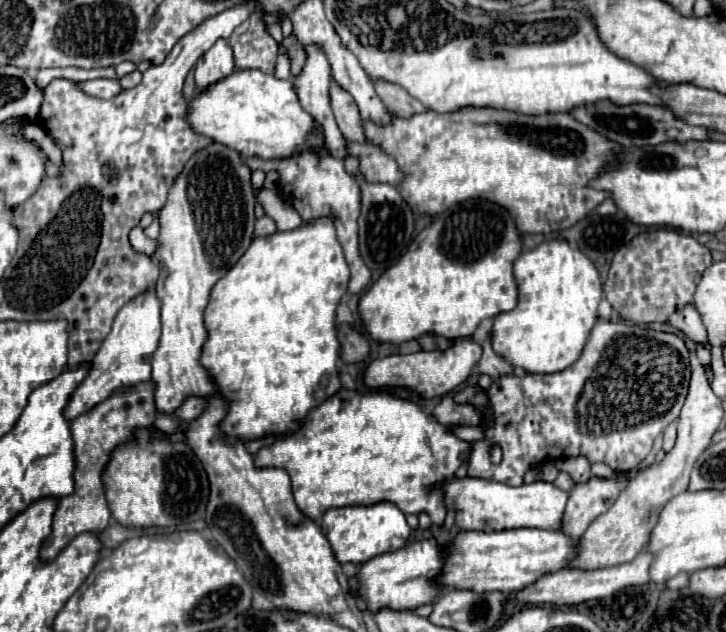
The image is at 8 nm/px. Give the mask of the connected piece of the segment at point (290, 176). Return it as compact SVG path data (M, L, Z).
M301 152L297 158L289 160L261 160L261 158L245 158L243 160L249 170L263 170L265 174L275 170L279 172L279 182L277 190L283 200L287 200L299 216L307 222L319 216L331 216L337 228L337 238L345 250L345 258L351 268L351 280L349 280L349 294L361 294L369 282L371 282L371 272L369 268L361 262L361 256L357 254L357 218L361 210L361 194L357 190L357 182L345 174L341 158L335 158L327 152L317 158L313 152Z

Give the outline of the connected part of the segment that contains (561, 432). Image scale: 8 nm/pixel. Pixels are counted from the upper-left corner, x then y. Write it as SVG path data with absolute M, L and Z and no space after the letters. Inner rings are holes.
M599 318L583 354L569 368L555 374L525 374L521 378L515 374L501 376L491 384L487 394L495 412L495 424L487 426L481 422L485 438L473 442L469 476L519 486L525 472L539 466L543 460L581 454L587 456L589 462L605 462L613 470L631 470L651 452L655 438L679 416L687 396L689 376L689 350L681 336ZM493 446L503 450L501 464L491 462L489 450Z

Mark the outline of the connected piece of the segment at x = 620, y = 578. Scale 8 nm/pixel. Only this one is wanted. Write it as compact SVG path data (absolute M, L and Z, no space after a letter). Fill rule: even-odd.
M641 552L635 560L617 564L617 566L607 566L607 568L597 568L597 570L579 570L579 568L569 568L569 570L559 570L557 574L549 574L549 578L541 578L537 586L529 586L529 590L521 590L521 594L515 594L515 600L519 602L531 602L531 604L581 604L587 600L595 598L607 598L617 590L623 590L625 586L643 586L651 582L649 568L653 564L653 554L651 552Z

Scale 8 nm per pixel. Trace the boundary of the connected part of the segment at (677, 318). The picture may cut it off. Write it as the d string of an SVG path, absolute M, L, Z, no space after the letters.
M687 304L683 308L677 308L669 316L669 324L681 332L685 332L693 342L703 342L709 348L709 342L705 338L705 326L701 326L701 316L697 314L693 304Z

